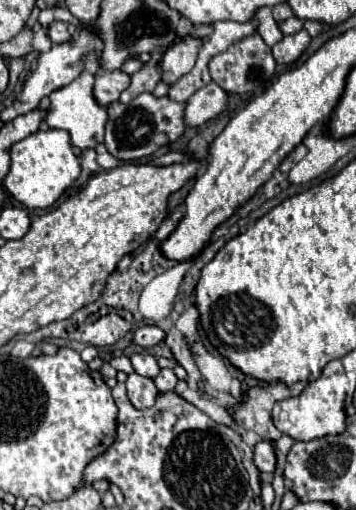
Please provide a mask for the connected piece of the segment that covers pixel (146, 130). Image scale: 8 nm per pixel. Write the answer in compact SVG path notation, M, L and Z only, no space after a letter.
M139 94L131 104L113 102L109 106L109 124L105 132L105 146L109 154L113 154L117 160L139 160L145 156L151 156L157 148L161 148L161 142L175 142L183 130L183 108L185 104L173 102L167 96L155 98L153 94Z

